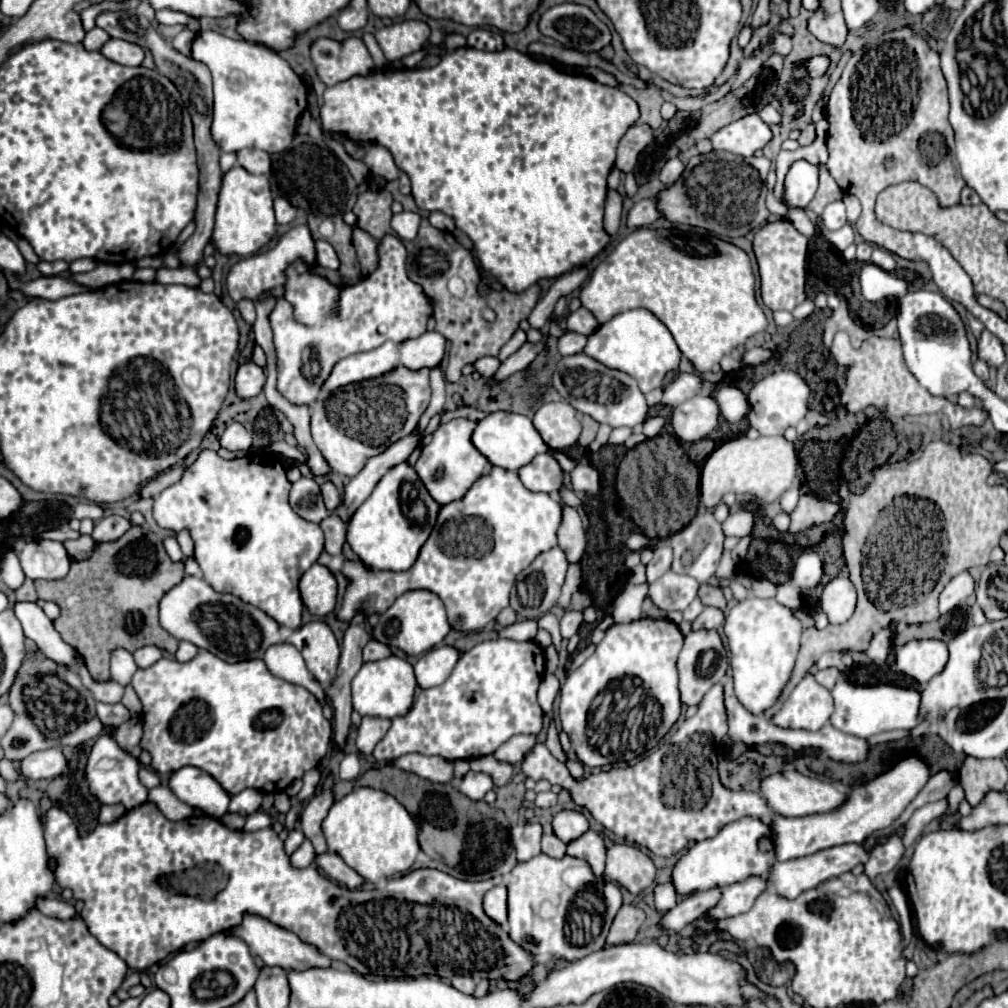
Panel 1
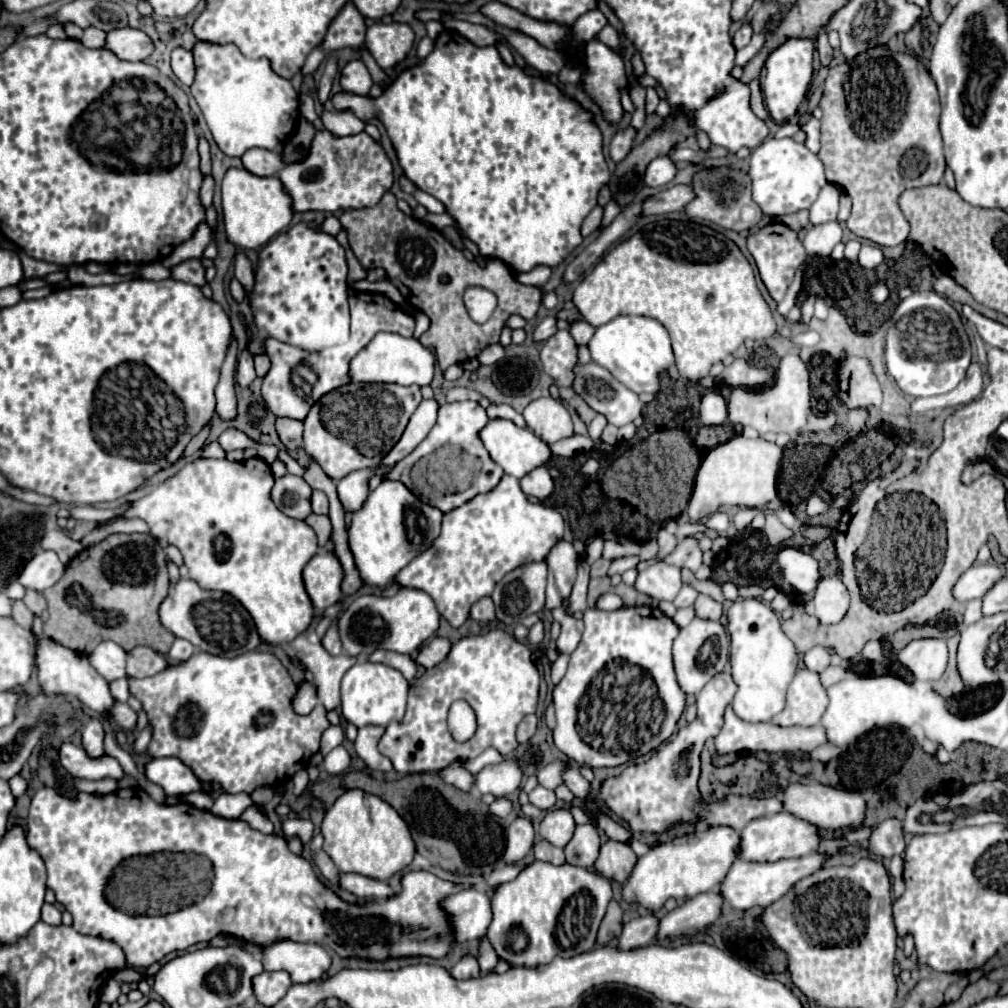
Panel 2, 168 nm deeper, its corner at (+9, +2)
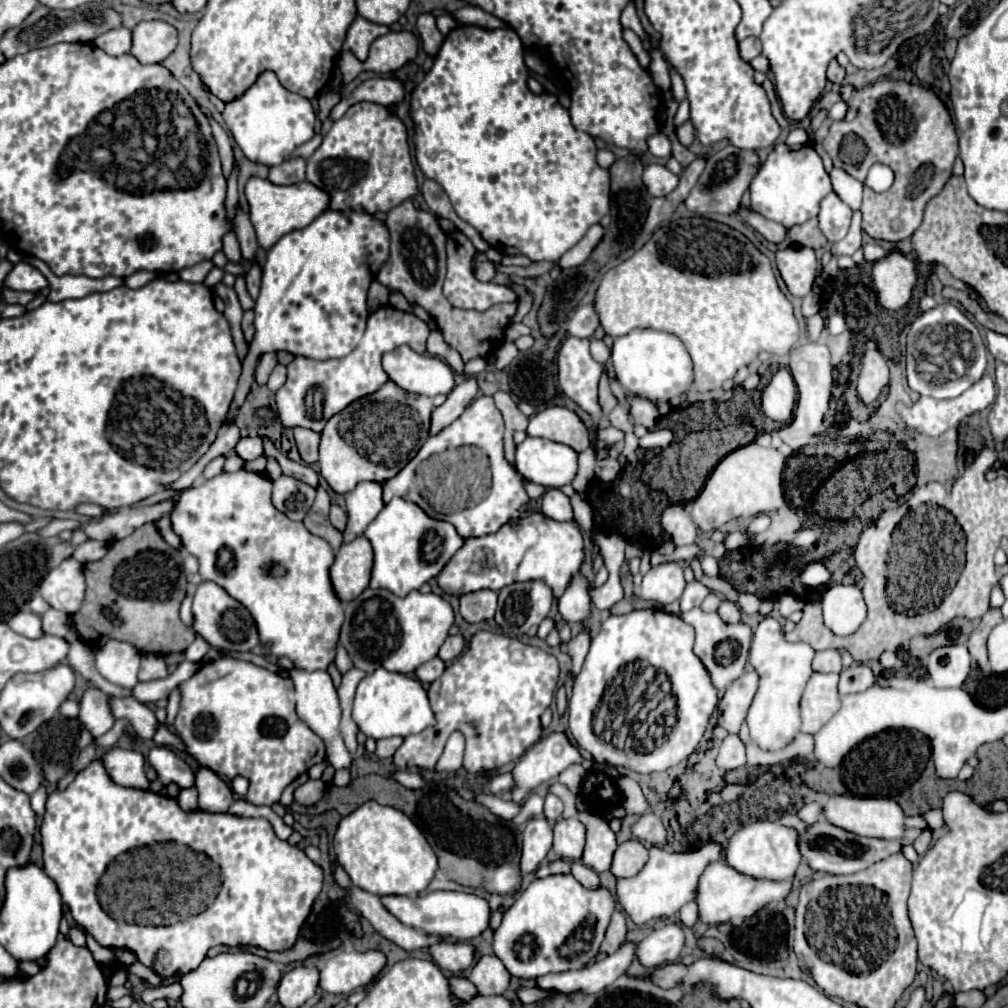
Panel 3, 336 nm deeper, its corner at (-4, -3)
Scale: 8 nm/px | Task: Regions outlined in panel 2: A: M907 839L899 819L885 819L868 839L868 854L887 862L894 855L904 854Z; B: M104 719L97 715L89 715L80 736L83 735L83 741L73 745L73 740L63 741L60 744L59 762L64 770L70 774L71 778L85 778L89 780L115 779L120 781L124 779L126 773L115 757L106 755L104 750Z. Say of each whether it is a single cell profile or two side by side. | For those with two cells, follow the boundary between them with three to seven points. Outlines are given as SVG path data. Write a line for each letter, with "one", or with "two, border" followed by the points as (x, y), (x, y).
A: one
B: two, border (80, 744), (90, 756), (104, 754)

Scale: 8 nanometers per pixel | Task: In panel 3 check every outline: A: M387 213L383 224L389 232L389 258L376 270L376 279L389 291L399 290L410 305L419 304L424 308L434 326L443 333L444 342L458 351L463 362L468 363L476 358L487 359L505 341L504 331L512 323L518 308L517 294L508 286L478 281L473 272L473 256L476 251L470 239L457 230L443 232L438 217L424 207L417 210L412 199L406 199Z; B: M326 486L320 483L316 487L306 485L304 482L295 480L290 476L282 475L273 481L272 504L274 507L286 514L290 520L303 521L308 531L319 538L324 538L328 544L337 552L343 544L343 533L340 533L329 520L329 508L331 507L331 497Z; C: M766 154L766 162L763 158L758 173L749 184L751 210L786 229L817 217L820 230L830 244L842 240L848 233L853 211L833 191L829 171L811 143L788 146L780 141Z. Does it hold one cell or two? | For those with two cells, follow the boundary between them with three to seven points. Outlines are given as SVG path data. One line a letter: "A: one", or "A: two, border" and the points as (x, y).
A: two, border (447, 233), (446, 275), (442, 293), (453, 305), (485, 312), (496, 303), (517, 299)
B: two, border (315, 489), (315, 498), (303, 520)
C: two, border (832, 191), (819, 202), (817, 216)

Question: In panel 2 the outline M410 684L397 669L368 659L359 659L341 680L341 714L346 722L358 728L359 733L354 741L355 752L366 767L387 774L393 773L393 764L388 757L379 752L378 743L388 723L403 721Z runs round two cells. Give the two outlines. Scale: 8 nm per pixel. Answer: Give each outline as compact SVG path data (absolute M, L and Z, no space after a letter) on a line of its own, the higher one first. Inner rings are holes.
M359 659L341 680L341 714L346 722L357 728L367 725L386 727L390 722L401 723L406 713L410 684L393 667L368 659Z
M377 725L358 728L359 733L354 741L354 746L358 758L366 764L366 767L391 774L394 770L391 760L378 750L379 740L385 730L386 727Z

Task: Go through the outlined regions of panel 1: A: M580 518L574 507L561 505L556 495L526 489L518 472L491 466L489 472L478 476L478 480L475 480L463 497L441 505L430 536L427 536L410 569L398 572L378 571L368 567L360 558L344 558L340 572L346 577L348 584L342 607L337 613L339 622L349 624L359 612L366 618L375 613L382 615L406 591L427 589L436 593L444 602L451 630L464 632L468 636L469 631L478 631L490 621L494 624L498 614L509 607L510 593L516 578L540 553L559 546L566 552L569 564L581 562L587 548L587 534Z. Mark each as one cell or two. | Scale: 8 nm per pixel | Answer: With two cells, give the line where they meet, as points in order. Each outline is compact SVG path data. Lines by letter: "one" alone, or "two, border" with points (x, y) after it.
A: two, border (561, 505), (560, 522), (556, 530), (557, 545)

